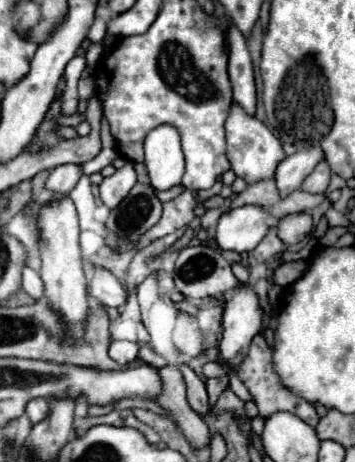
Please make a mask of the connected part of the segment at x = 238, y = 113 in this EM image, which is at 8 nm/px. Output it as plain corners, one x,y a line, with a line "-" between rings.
233,102
227,112
225,132
227,132
227,158
231,162
231,170
237,176
245,178
247,182
257,182
271,178
275,174
275,168
283,160
285,152
281,148
281,142
271,134
271,130
261,120
247,114
237,102

